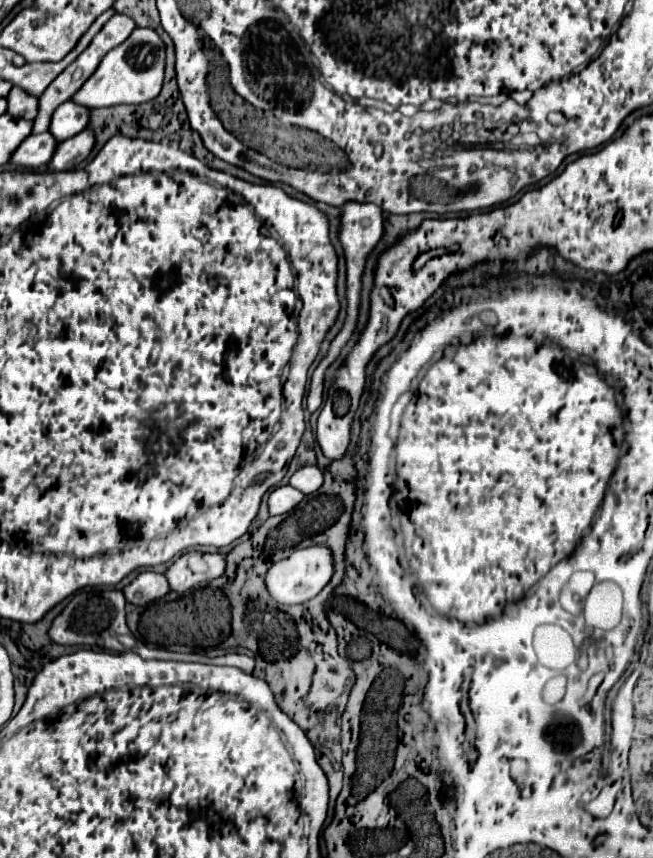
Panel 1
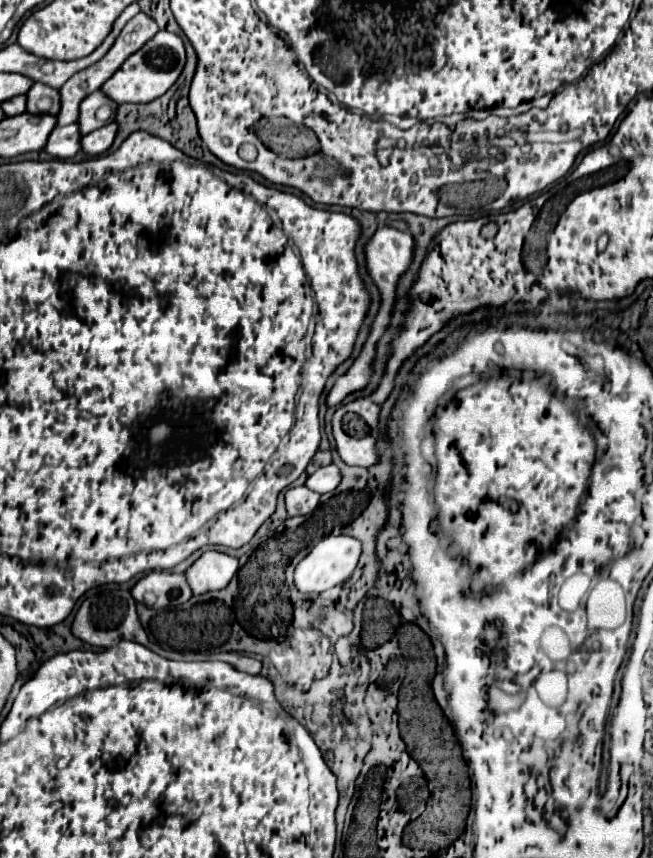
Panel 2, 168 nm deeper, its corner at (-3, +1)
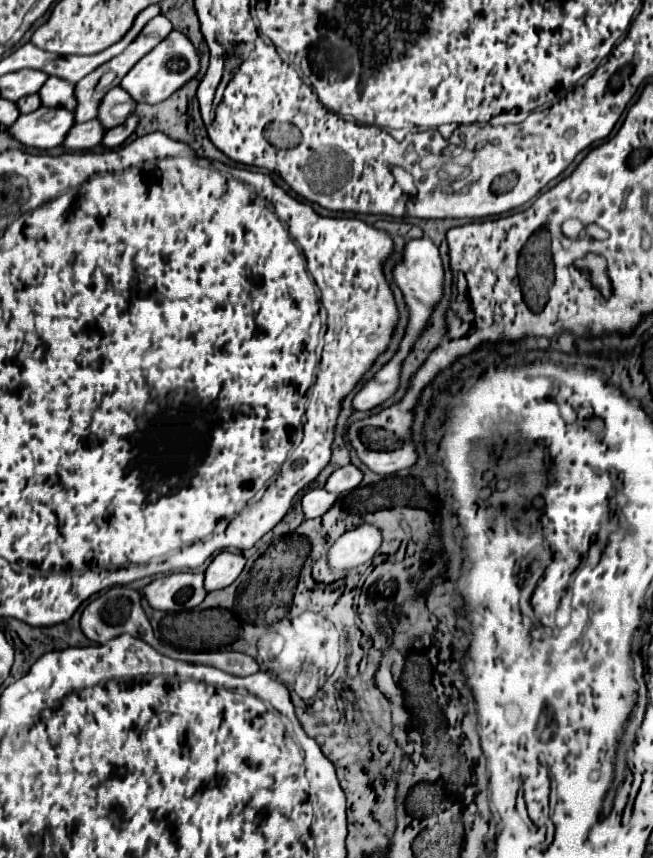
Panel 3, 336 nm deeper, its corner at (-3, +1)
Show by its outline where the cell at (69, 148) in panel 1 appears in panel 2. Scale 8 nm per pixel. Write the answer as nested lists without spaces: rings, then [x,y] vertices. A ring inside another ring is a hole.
[[[110,122],[106,126],[102,126],[100,130],[94,130],[94,132],[86,134],[86,136],[82,136],[82,140],[80,140],[82,152],[88,154],[88,156],[98,156],[98,154],[106,152],[114,142],[116,130],[118,130],[118,124]]]

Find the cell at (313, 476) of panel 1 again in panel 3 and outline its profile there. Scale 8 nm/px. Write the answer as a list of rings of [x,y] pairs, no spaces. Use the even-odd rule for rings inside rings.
[[[348,464],[348,466],[342,466],[336,472],[332,472],[332,476],[328,478],[324,488],[330,492],[336,492],[336,494],[350,492],[362,482],[362,476],[364,476],[364,472],[360,468],[356,468],[354,464]]]

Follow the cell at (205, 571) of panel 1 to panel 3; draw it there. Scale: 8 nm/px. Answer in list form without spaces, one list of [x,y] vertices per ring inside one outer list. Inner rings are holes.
[[[220,552],[206,570],[206,582],[204,582],[206,590],[212,592],[212,590],[220,590],[220,588],[230,586],[240,576],[244,566],[246,566],[244,556]]]

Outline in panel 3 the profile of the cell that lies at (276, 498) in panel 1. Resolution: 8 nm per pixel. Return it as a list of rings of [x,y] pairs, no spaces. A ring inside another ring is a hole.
[[[314,488],[304,494],[302,510],[304,510],[306,518],[320,518],[336,504],[336,500],[338,500],[338,494],[328,492],[324,488]]]

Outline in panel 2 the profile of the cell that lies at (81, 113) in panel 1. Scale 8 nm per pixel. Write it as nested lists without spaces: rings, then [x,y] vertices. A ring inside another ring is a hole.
[[[94,92],[94,94],[86,96],[86,100],[82,100],[80,116],[78,116],[78,128],[80,128],[82,136],[109,123],[114,114],[111,105],[112,100],[106,98],[102,92]]]

